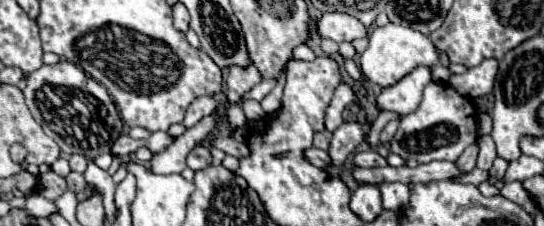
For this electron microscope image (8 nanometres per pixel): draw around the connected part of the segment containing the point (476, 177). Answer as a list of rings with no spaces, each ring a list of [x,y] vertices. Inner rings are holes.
[[[474,168],[472,172],[464,174],[464,178],[456,178],[456,180],[458,180],[458,182],[464,182],[464,184],[474,184],[474,186],[478,186],[480,182],[486,182],[486,180],[490,180],[490,174],[488,174],[486,170]]]

